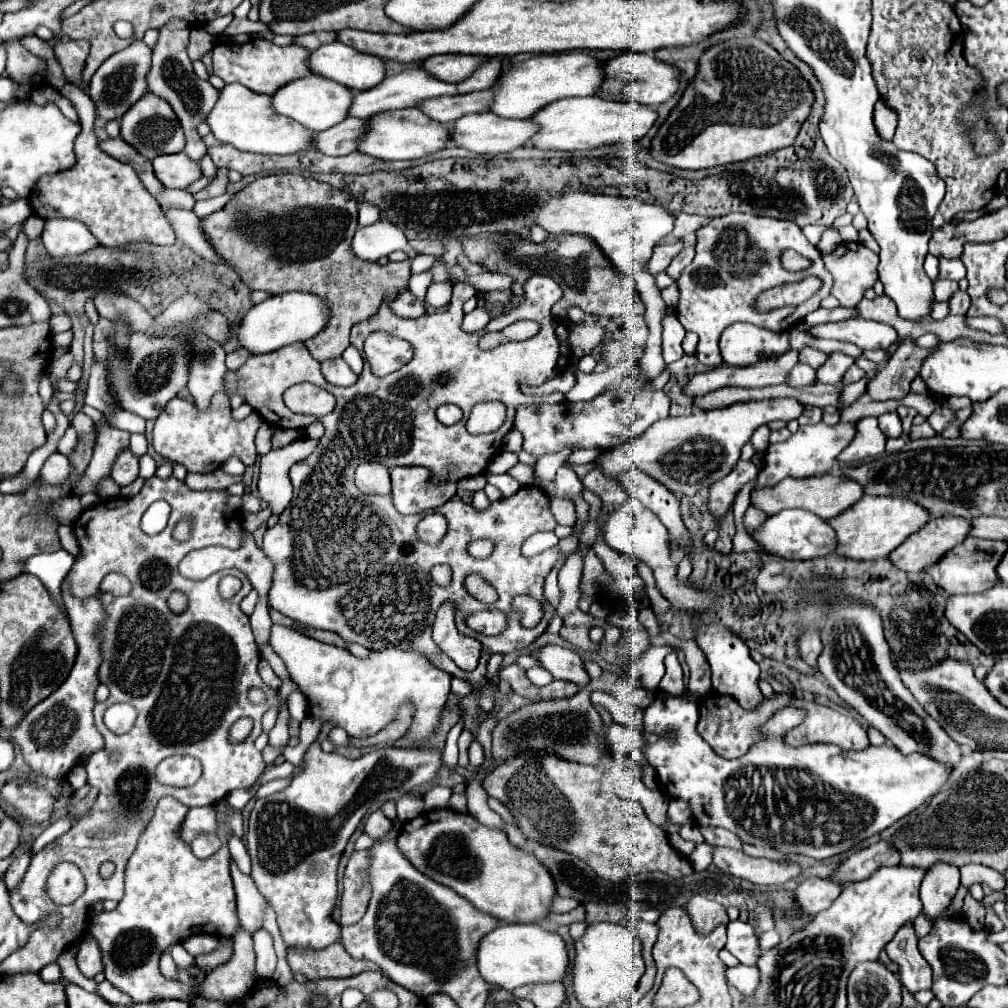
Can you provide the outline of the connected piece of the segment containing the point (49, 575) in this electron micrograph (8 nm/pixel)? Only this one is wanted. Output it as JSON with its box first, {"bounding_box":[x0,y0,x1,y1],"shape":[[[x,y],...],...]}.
{"bounding_box":[24,550,74,614],"shape":[[[66,550],[56,552],[44,552],[30,557],[24,566],[25,572],[33,574],[46,586],[46,590],[52,594],[52,598],[58,602],[62,612],[66,614],[66,606],[62,602],[60,584],[64,576],[68,574],[70,566],[74,562],[74,556]]]}

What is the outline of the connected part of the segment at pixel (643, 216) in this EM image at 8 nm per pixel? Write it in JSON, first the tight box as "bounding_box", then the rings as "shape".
{"bounding_box":[534,192,674,378],"shape":[[[568,192],[556,198],[550,198],[542,206],[538,206],[538,212],[534,214],[534,222],[542,226],[548,234],[584,234],[592,238],[602,254],[624,274],[630,276],[638,290],[640,298],[646,304],[646,324],[650,330],[646,352],[642,358],[644,372],[654,378],[660,374],[664,360],[662,360],[662,320],[666,316],[666,304],[660,296],[660,290],[654,284],[654,278],[648,274],[648,258],[652,254],[652,248],[658,240],[668,236],[672,232],[674,218],[660,206],[644,204],[638,198],[624,198],[624,196],[602,196],[602,194],[588,194],[588,192]]]}

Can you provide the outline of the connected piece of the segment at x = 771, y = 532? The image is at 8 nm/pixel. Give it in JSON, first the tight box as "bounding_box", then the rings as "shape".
{"bounding_box":[750,510,836,560],"shape":[[[782,510],[770,518],[762,526],[758,526],[754,532],[750,532],[750,538],[762,548],[762,552],[772,556],[782,556],[788,560],[810,560],[818,556],[826,556],[836,546],[834,530],[818,516],[806,512],[806,510]]]}

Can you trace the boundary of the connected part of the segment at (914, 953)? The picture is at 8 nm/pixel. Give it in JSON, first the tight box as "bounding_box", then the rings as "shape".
{"bounding_box":[886,924,932,992],"shape":[[[904,924],[892,942],[888,942],[886,952],[890,960],[900,964],[900,982],[908,992],[920,992],[932,988],[932,970],[930,964],[918,952],[918,936],[914,924]]]}

